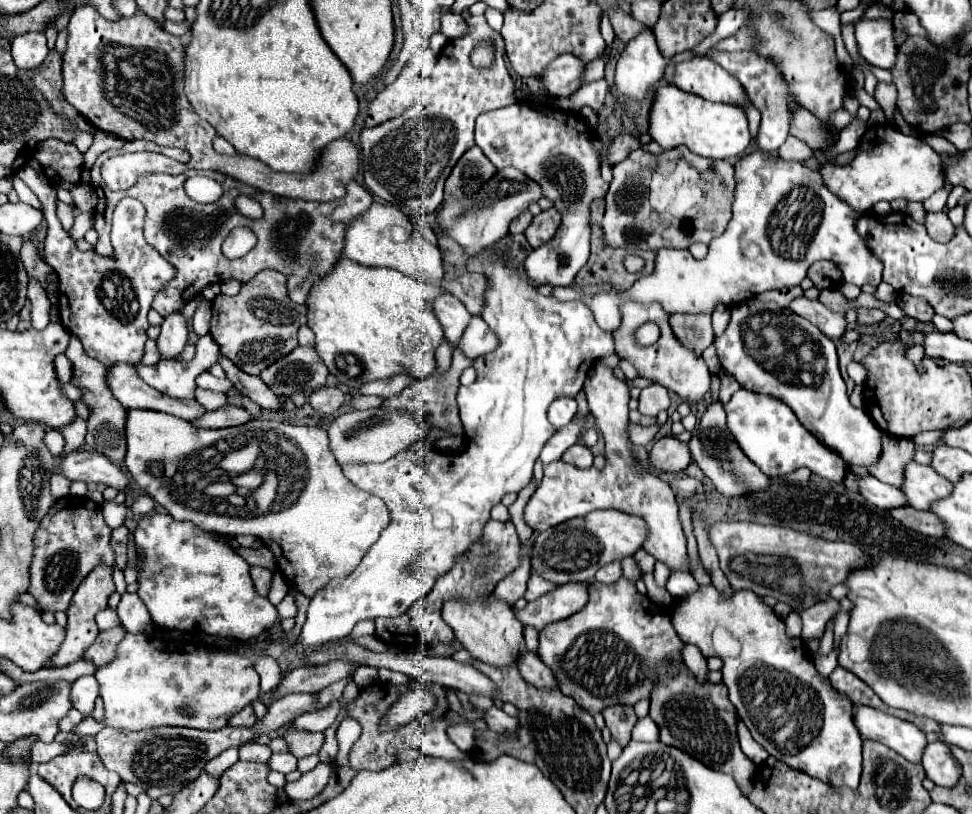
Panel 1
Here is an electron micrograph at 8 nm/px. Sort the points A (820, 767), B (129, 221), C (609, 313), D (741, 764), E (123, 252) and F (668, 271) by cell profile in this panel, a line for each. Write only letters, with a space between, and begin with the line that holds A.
A
B E
C F
D

